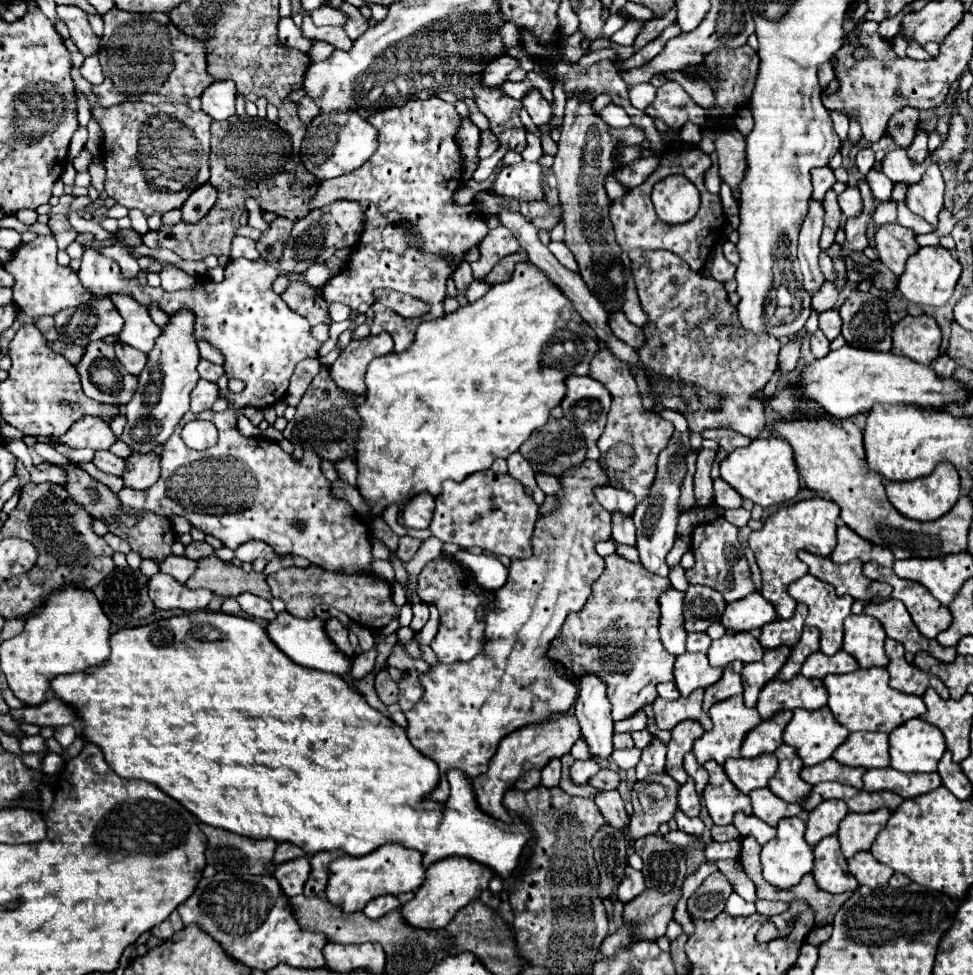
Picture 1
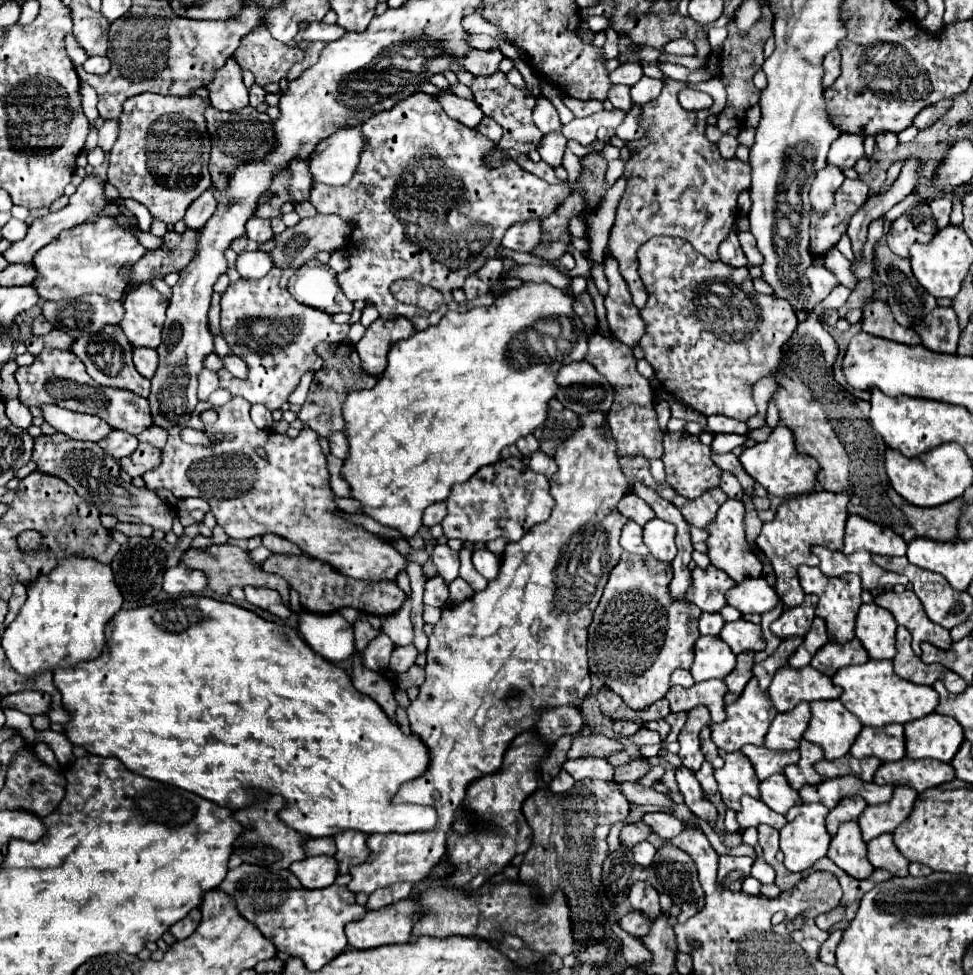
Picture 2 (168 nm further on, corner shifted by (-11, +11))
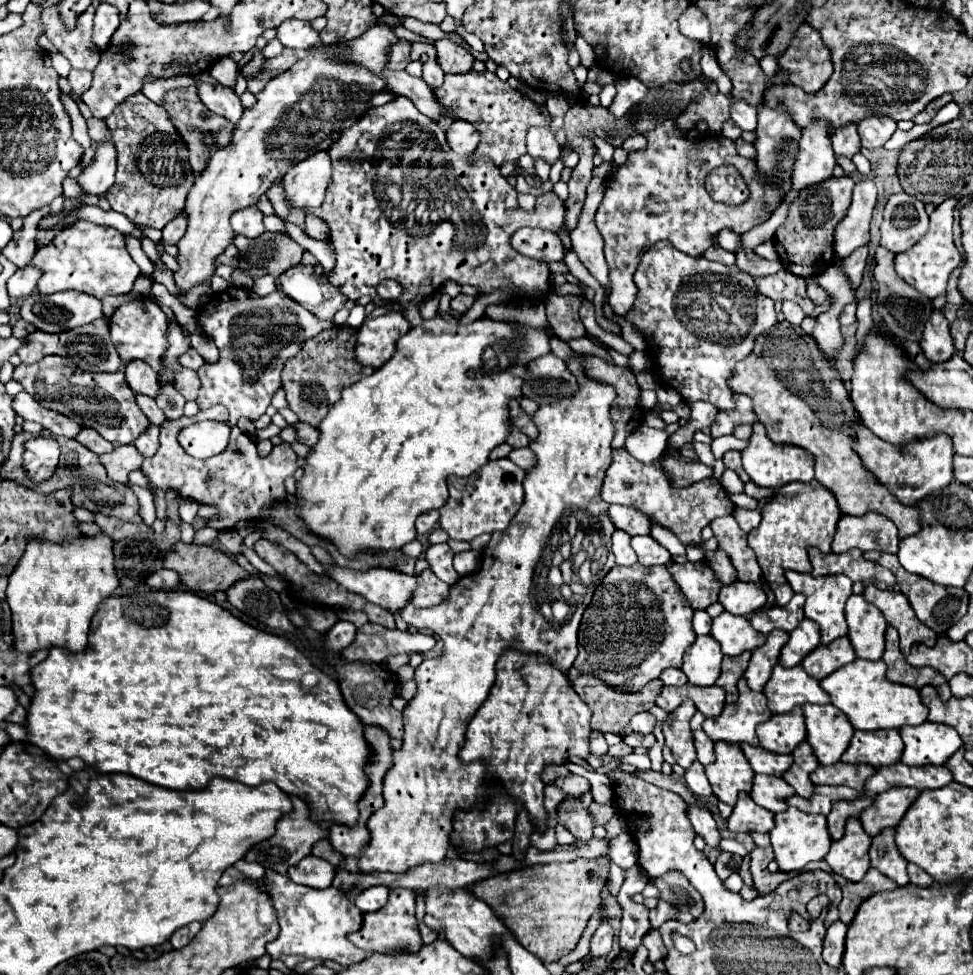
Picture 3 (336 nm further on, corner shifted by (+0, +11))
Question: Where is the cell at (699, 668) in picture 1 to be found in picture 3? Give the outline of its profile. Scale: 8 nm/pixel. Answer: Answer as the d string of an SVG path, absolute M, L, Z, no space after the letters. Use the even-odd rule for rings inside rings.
M698 636L684 654L682 672L688 676L690 684L712 686L720 676L720 662L720 644L712 636Z

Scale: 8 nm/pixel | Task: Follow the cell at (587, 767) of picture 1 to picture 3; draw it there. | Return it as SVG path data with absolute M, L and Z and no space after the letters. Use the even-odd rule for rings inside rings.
M576 774L556 778L554 784L560 786L566 794L572 794L572 796L582 796L582 794L590 792L590 782L586 778L582 778L582 776L576 776Z

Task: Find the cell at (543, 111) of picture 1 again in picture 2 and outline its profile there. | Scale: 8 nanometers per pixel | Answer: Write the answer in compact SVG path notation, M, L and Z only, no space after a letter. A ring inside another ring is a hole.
M545 98L537 100L537 106L533 110L533 122L535 126L541 130L543 136L551 134L551 132L561 132L561 122L559 122L559 114L553 108L553 104Z

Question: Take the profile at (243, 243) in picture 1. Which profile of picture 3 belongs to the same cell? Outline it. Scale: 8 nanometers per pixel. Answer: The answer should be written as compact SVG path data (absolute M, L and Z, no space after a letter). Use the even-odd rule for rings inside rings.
M248 206L248 208L242 208L240 212L234 212L230 222L232 222L232 228L236 234L242 234L250 240L254 240L256 236L260 236L264 232L262 212L256 206Z

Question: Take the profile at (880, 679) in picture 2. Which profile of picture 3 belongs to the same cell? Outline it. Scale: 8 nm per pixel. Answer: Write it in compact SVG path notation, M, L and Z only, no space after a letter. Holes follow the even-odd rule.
M854 660L852 664L832 672L822 682L822 688L830 694L832 704L840 708L850 724L860 730L880 730L880 728L902 728L906 724L916 726L928 718L928 706L922 702L920 692L916 688L894 684L886 678L886 664L882 660Z

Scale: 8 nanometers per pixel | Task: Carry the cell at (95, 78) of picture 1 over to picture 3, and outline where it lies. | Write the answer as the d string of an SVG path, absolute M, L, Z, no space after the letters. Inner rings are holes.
M72 68L70 74L68 74L68 82L72 86L72 96L82 96L82 92L88 90L90 84L92 84L92 72Z

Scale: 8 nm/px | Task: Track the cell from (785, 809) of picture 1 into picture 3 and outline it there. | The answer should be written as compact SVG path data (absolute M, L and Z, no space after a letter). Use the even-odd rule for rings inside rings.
M756 774L754 776L754 782L752 782L752 800L770 810L770 812L784 812L788 808L786 804L786 798L792 796L792 788L782 780L782 778L776 778L776 776L764 776L764 774Z

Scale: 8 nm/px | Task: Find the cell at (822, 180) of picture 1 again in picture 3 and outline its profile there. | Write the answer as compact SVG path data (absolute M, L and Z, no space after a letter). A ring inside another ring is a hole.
M848 124L848 128L840 128L840 132L832 132L830 142L832 142L836 158L840 156L852 158L860 150L860 138L854 124Z

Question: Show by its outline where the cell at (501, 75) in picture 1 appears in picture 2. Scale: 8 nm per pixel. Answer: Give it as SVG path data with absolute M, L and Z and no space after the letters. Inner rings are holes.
M497 48L491 50L469 50L463 58L463 68L471 72L473 76L491 76L497 72L499 62L503 60L503 54Z

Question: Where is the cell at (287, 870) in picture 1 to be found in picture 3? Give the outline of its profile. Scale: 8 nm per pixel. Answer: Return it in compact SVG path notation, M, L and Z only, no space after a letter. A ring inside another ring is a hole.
M306 856L304 860L300 860L298 864L288 868L290 880L294 880L296 884L302 884L302 886L316 888L316 890L328 888L334 880L334 874L336 874L336 868L316 856Z

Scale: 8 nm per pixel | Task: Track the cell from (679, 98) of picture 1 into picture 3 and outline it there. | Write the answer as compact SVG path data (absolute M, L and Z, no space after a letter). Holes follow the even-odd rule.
M675 119L658 122L652 130L644 132L644 138L648 146L628 154L626 164L622 164L606 184L608 188L596 210L596 226L604 238L604 254L610 268L610 306L618 316L624 316L634 304L636 284L632 280L632 272L636 270L644 248L648 248L648 242L652 244L656 240L670 240L674 248L688 256L704 256L708 244L716 244L716 236L722 228L744 234L756 224L768 220L790 188L790 176L782 176L784 190L760 184L760 180L756 180L756 168L752 160L742 158L736 152L732 140L724 136L706 136L698 142L692 142L676 128ZM720 162L734 166L742 174L750 190L750 196L744 204L727 206L714 202L706 192L706 176L718 168ZM764 200L770 204L768 210L764 210Z

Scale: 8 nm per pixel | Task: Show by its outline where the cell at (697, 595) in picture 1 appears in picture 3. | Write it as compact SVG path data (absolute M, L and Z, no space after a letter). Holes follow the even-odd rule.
M670 562L666 568L694 610L706 610L710 604L718 602L718 590L722 588L722 582L702 562Z

